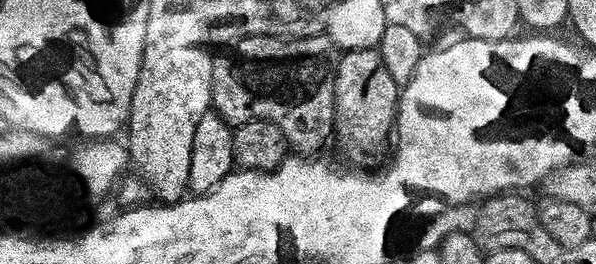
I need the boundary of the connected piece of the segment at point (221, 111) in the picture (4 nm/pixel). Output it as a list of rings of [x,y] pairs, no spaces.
[[[324,33],[313,34],[303,38],[276,38],[275,36],[251,36],[250,38],[238,38],[236,42],[232,43],[222,54],[219,52],[213,54],[213,67],[211,68],[211,76],[213,83],[211,84],[211,92],[213,93],[212,109],[224,122],[229,123],[230,126],[236,128],[244,124],[244,122],[252,122],[253,119],[258,118],[264,122],[275,124],[275,128],[279,128],[279,132],[283,132],[286,143],[290,147],[293,146],[298,155],[309,156],[324,144],[325,141],[330,141],[331,135],[334,133],[333,129],[333,101],[335,100],[335,80],[337,79],[337,60],[338,55],[335,53],[335,47]]]

